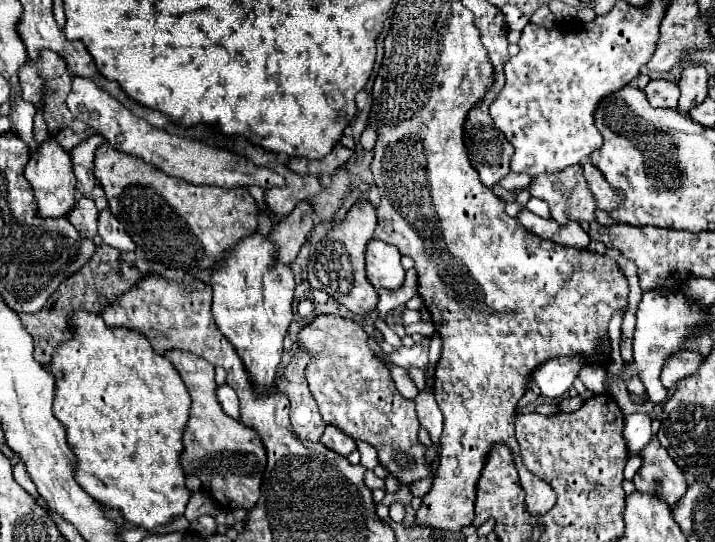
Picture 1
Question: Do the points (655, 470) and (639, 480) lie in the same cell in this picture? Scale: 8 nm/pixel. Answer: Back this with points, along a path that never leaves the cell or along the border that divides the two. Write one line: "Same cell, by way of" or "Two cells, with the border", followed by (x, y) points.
Same cell, by way of (649, 479), (643, 484)

